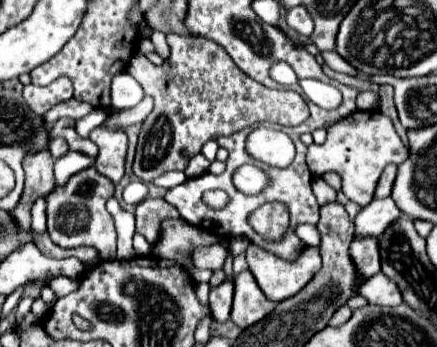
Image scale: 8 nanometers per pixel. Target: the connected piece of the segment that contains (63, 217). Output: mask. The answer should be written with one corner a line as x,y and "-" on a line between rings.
89,167
75,173
65,187
55,189
47,197
47,233
59,247
95,247
101,259
115,259
115,225
107,211
107,201
115,193
115,185
97,169

